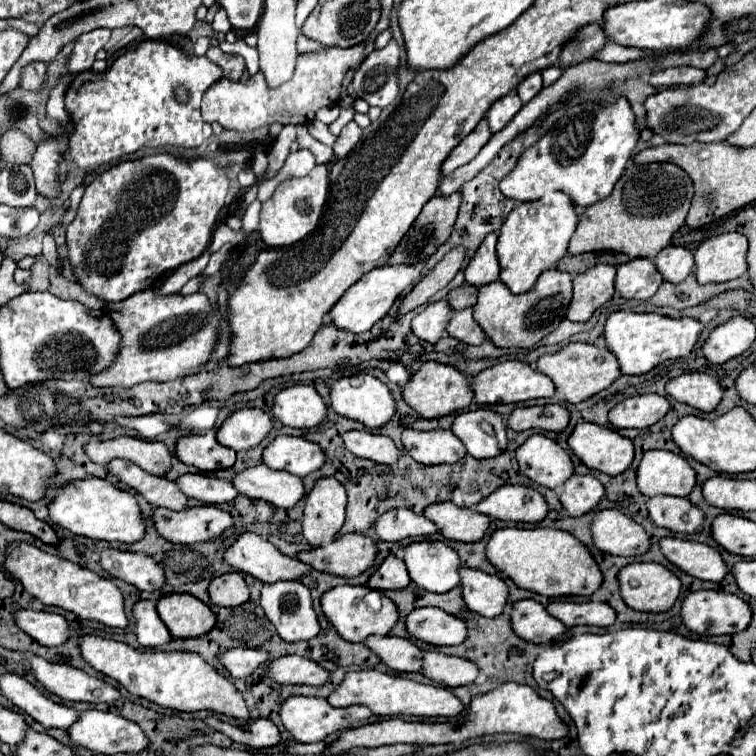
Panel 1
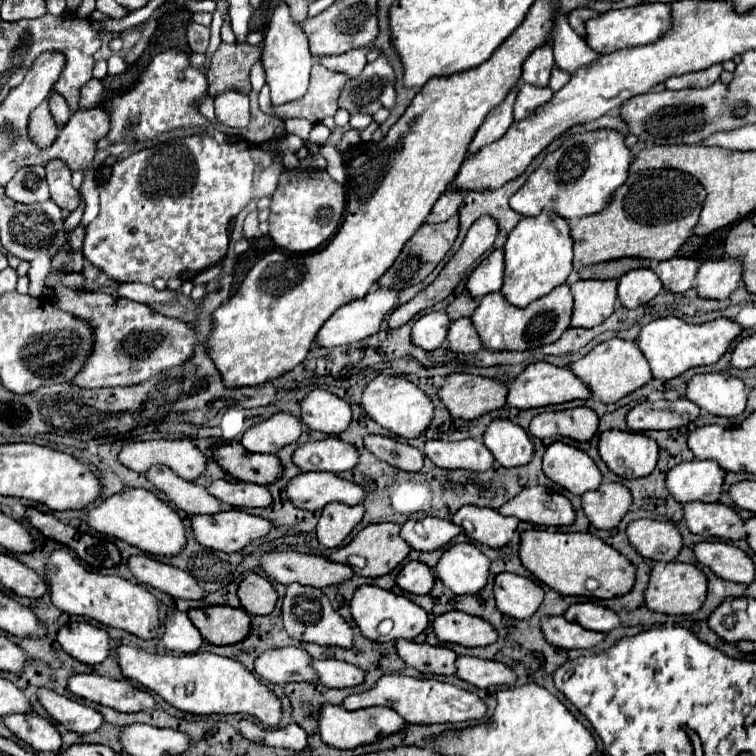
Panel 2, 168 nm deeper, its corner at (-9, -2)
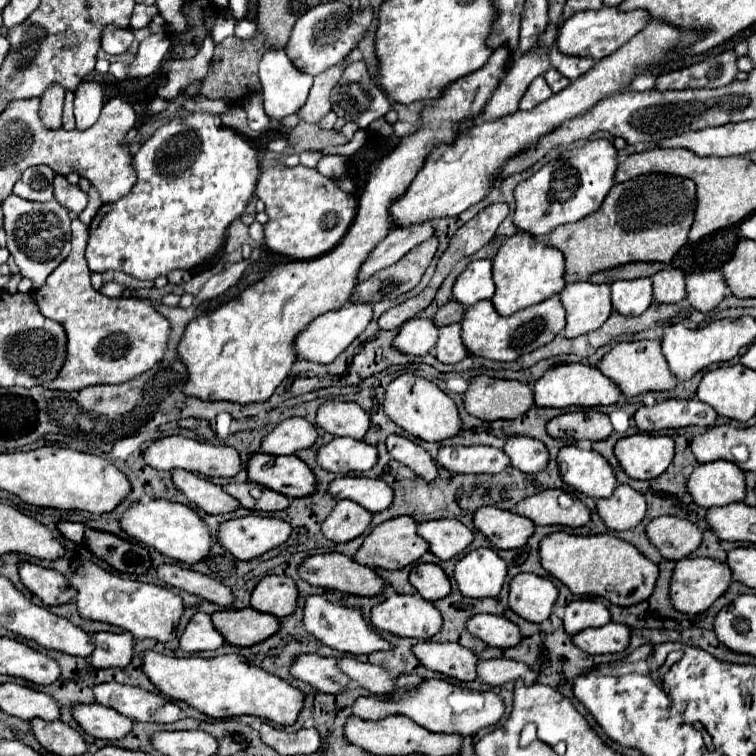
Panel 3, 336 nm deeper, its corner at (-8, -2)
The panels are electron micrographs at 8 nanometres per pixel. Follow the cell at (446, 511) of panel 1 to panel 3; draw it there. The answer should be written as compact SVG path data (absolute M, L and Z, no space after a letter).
M493 506L475 510L473 524L495 548L503 550L523 548L535 532L535 524L529 518Z

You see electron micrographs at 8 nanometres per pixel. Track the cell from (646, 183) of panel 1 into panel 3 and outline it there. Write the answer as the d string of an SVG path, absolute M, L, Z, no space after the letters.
M645 174L615 184L601 208L573 224L563 224L545 242L565 254L565 280L587 280L589 274L627 262L671 262L687 242L697 208L695 184L673 174Z

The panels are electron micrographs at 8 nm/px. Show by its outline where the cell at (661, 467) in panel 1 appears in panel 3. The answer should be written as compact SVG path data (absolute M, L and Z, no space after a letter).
M727 460L697 464L687 480L687 490L693 502L701 508L725 506L743 500L745 476L733 462Z

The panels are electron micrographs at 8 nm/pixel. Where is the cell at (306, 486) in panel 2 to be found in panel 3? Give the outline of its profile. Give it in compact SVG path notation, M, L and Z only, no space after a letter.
M365 476L335 478L329 482L327 492L337 500L353 500L369 512L381 512L393 500L393 490L383 480L371 480Z

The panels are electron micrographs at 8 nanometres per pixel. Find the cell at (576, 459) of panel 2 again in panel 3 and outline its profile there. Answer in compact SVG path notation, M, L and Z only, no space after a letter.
M565 446L557 454L559 474L565 484L591 498L607 498L617 482L607 460L595 450Z

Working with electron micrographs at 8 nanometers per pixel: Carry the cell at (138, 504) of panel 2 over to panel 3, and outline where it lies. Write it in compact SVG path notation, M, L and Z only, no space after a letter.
M153 498L149 504L143 500L133 502L133 506L129 506L119 518L119 526L123 532L127 532L143 546L151 546L163 556L183 564L195 564L203 560L211 548L209 530L203 524L203 520L197 516L197 512L185 504L177 504L161 498Z

